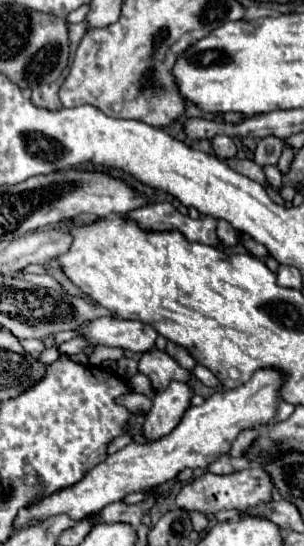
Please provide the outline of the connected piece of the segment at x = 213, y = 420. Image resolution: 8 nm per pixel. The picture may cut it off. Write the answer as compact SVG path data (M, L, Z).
M258 370L244 386L236 390L216 392L202 406L190 406L180 424L170 434L150 442L132 442L122 450L110 454L104 462L94 466L78 484L46 496L38 504L22 508L16 518L16 526L22 528L32 520L40 522L54 514L68 514L74 520L82 520L88 514L100 512L112 502L124 500L124 496L132 492L156 488L172 480L184 468L206 468L222 454L230 452L230 446L240 430L246 430L250 426L264 426L274 420L282 380L284 378L278 370Z

